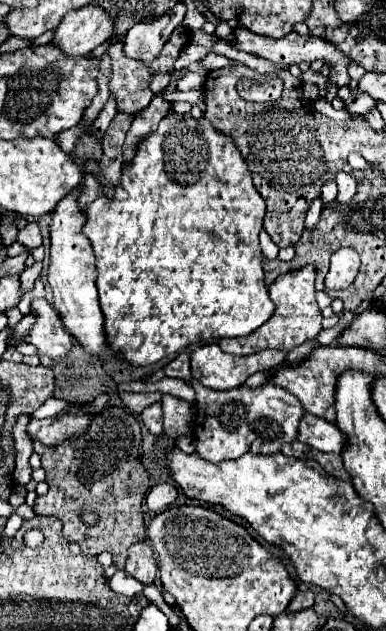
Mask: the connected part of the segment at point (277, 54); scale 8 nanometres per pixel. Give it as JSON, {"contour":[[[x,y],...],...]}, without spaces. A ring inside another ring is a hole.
{"contour":[[[235,27],[233,29],[233,41],[229,41],[235,49],[239,51],[245,51],[245,53],[251,53],[251,55],[257,55],[257,57],[263,57],[263,59],[269,59],[273,63],[301,63],[301,61],[309,61],[313,63],[315,59],[323,59],[325,63],[333,63],[333,69],[329,73],[329,79],[337,85],[337,87],[343,87],[343,85],[349,85],[351,77],[347,75],[347,63],[349,63],[349,57],[343,55],[333,43],[325,41],[325,39],[315,39],[313,35],[297,35],[297,33],[289,33],[281,39],[273,39],[273,37],[263,37],[263,35],[255,35],[251,33],[249,29],[245,27]]]}

